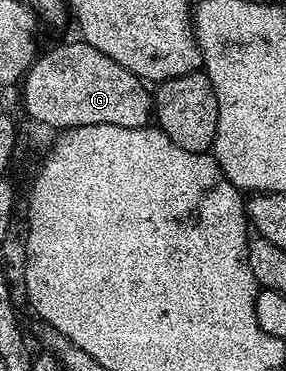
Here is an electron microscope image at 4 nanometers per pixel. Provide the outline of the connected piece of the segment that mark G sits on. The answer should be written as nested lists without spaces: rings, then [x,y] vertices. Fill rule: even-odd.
[[[80,39],[57,45],[46,53],[44,50],[25,74],[20,89],[21,101],[25,104],[24,116],[30,121],[47,123],[55,131],[84,125],[143,129],[155,113],[155,101],[146,82]]]

